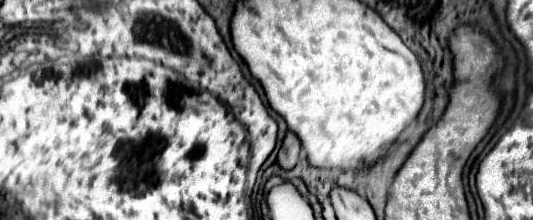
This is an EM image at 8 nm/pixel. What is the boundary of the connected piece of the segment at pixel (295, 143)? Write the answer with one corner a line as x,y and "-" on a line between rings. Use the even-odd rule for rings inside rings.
287,131
285,139
283,139
283,145
279,149
279,155
277,155
277,161
283,169
293,169
295,163
299,161
301,157
301,141
297,139
295,133

